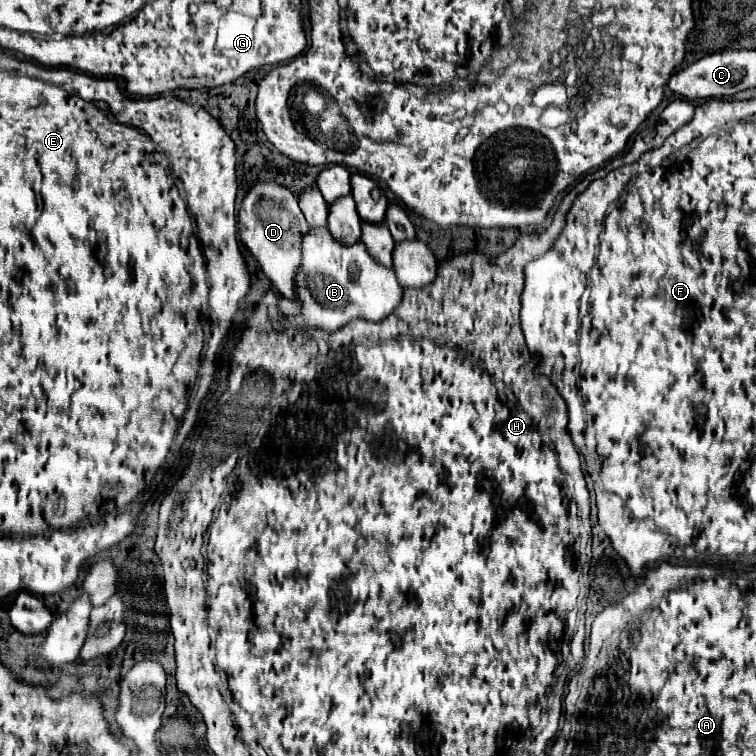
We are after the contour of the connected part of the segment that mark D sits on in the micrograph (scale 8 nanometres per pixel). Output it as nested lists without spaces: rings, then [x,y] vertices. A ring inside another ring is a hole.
[[[271,180],[255,182],[251,186],[239,210],[241,242],[245,244],[249,254],[259,262],[265,276],[289,300],[295,300],[293,278],[301,262],[301,240],[307,232],[309,226],[297,204],[297,196],[293,196],[285,186],[279,186]]]

